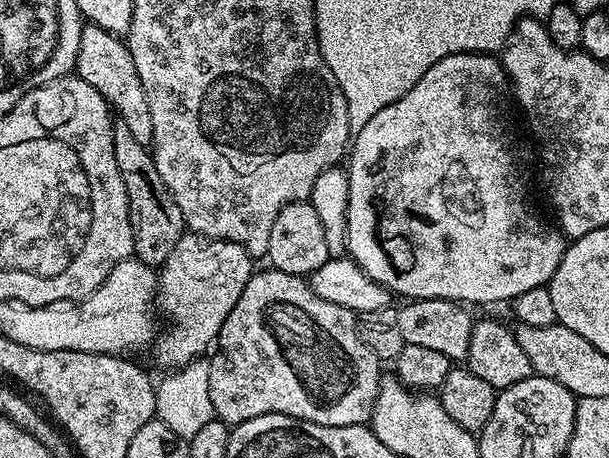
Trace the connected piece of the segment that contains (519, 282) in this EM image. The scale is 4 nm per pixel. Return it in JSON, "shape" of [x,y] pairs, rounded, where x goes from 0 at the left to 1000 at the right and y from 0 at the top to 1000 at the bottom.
{"shape":[[[803,114],[727,122],[727,131],[721,131],[721,140],[708,140],[708,148],[695,157],[690,175],[667,205],[655,210],[655,218],[649,218],[649,227],[635,227],[629,245],[616,245],[616,253],[609,253],[609,262],[603,262],[603,271],[596,271],[596,279],[578,303],[576,334],[570,345],[573,376],[570,555],[593,579],[596,594],[603,594],[609,611],[616,611],[647,644],[660,642],[660,653],[665,655],[736,651],[741,659],[759,664],[829,657],[834,662],[872,629],[895,624],[918,585],[921,561],[928,557],[929,522],[913,491],[900,493],[869,452],[869,441],[862,434],[862,397],[856,391],[849,345],[836,321],[834,297],[829,295],[829,266],[816,258],[816,229],[828,218],[829,197],[833,205],[833,164],[821,124]]]}

